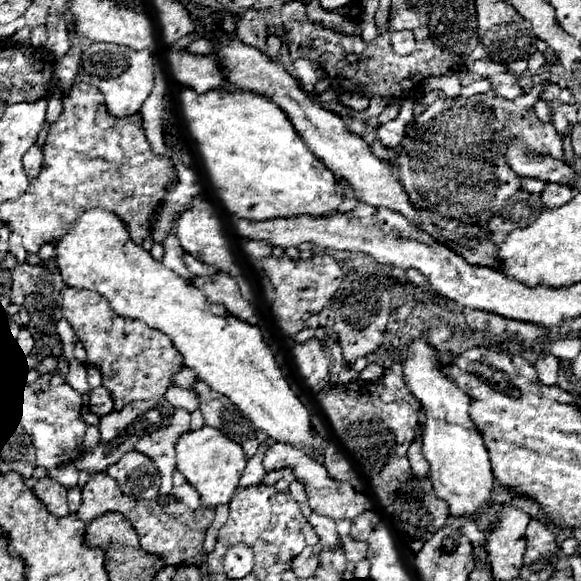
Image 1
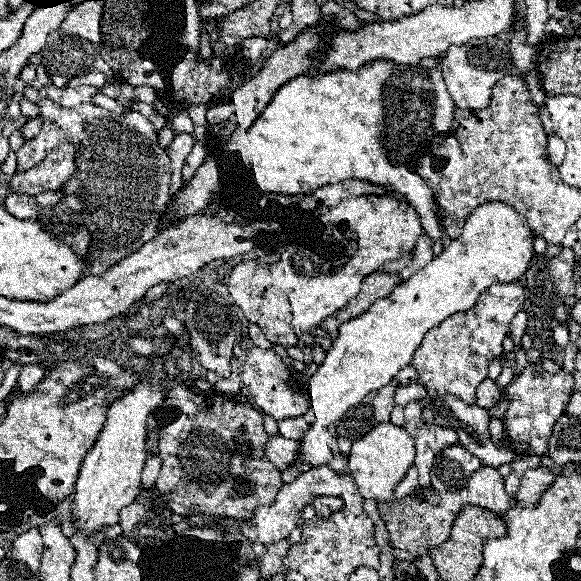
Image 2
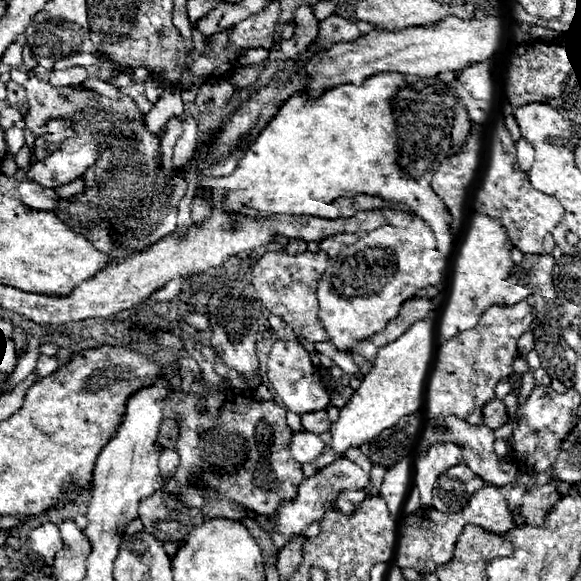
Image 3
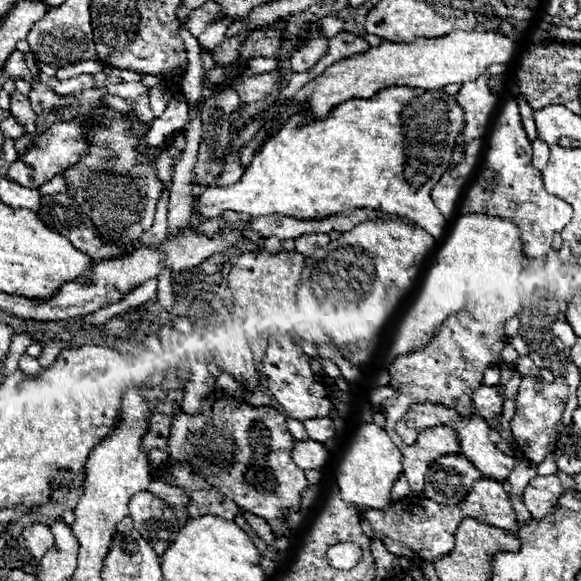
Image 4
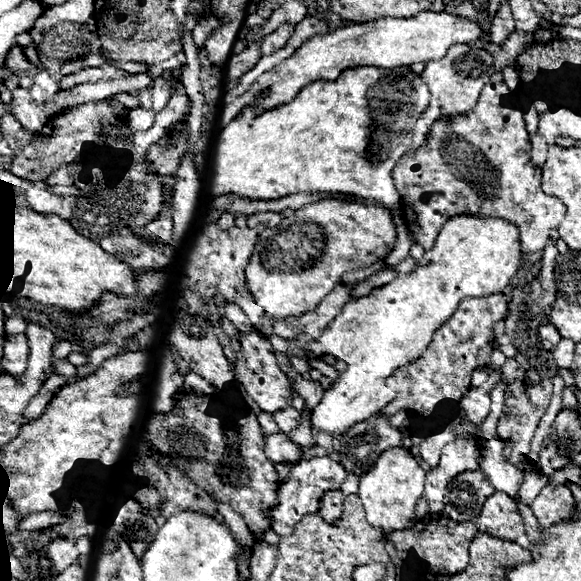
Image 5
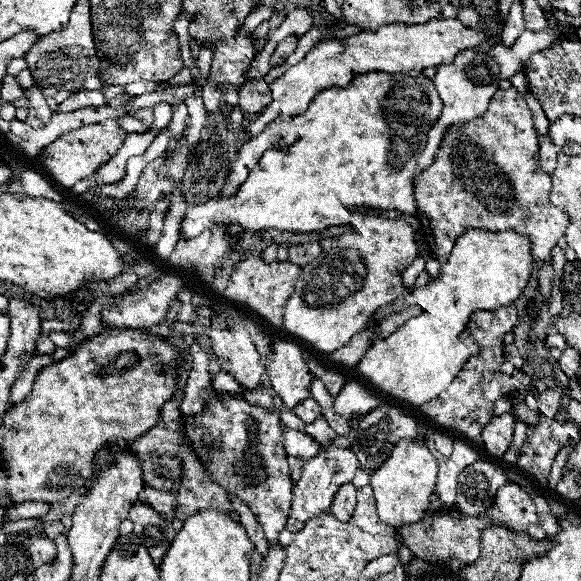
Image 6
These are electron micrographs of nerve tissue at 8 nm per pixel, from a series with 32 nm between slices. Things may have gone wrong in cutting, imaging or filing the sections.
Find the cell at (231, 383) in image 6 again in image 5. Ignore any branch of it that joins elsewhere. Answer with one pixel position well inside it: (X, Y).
(195, 384)

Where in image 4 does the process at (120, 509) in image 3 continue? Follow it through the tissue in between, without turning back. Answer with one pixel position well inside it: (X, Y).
(118, 470)

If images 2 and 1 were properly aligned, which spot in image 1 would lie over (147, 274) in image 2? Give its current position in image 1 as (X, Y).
(427, 264)

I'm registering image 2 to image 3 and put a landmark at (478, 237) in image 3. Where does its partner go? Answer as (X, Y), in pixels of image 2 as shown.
(506, 230)

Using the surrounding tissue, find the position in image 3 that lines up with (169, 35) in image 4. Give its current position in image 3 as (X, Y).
(165, 26)

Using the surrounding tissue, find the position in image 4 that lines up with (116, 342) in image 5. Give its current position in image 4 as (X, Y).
(75, 334)

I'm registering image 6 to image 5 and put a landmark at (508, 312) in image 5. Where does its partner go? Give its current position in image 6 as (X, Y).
(517, 321)

